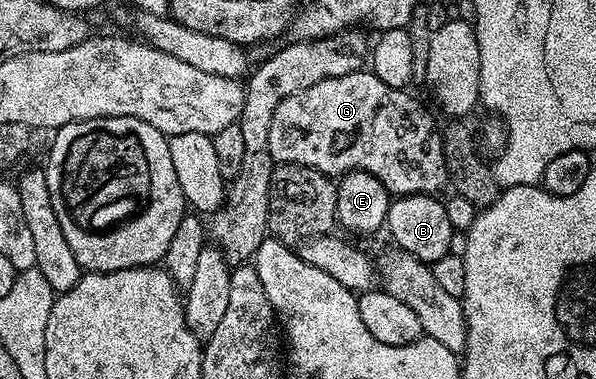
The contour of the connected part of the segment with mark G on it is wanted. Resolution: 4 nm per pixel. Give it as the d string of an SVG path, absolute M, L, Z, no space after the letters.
M364 68L345 76L321 80L317 84L313 84L313 88L305 88L293 96L285 96L285 100L281 100L281 104L277 104L277 112L273 112L273 124L269 124L269 152L272 163L308 166L328 176L342 176L350 174L352 170L364 170L377 176L377 180L381 180L381 184L385 184L385 188L392 196L405 194L438 195L439 189L445 184L448 185L449 182L445 168L445 156L443 155L443 135L440 127L438 125L435 127L434 116L413 95L407 93L411 92L406 89L389 88L389 84L381 84L381 80L377 80L377 76L371 73L370 69Z

